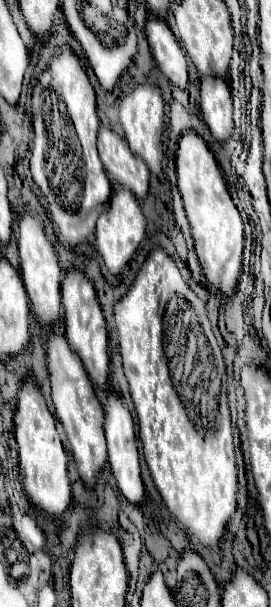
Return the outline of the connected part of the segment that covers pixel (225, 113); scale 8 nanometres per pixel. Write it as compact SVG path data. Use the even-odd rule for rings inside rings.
M203 77L201 79L201 115L211 135L223 143L233 131L233 105L231 89L225 79Z

